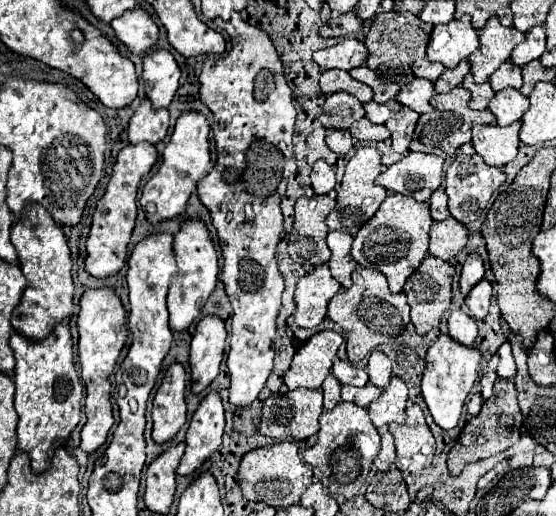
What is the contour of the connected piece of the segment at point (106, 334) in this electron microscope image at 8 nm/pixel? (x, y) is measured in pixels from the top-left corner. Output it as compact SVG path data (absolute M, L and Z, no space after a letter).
M100 287L100 289L86 289L82 293L76 327L80 333L78 361L80 361L82 381L86 385L86 401L84 401L86 423L82 427L80 447L86 453L94 453L108 439L108 431L114 423L112 405L110 405L110 373L112 373L112 369L118 361L118 355L126 343L128 327L126 327L124 317L126 317L126 311L122 307L122 301L116 297L114 289Z

